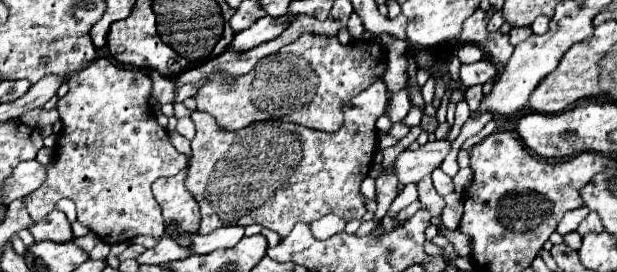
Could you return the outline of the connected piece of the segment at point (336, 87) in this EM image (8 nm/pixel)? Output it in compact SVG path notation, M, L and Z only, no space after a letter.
M301 34L295 42L283 46L279 52L259 60L255 68L225 84L211 78L199 88L195 96L197 108L217 118L225 130L239 130L263 120L283 120L301 124L321 132L339 130L343 124L341 106L371 82L383 78L387 70L387 52L375 40L355 40L347 46L339 44L335 36Z

